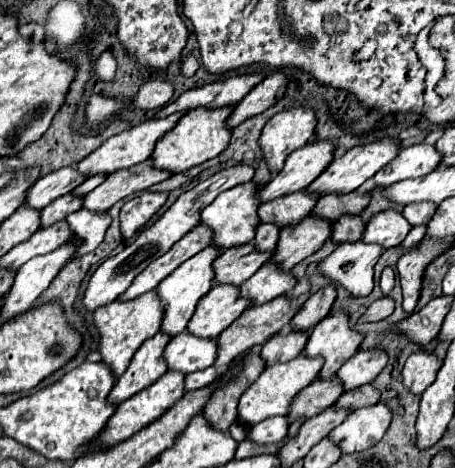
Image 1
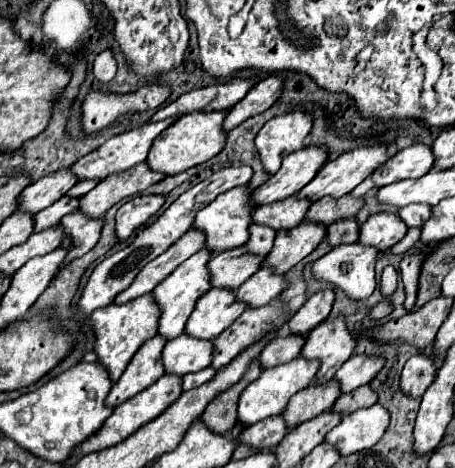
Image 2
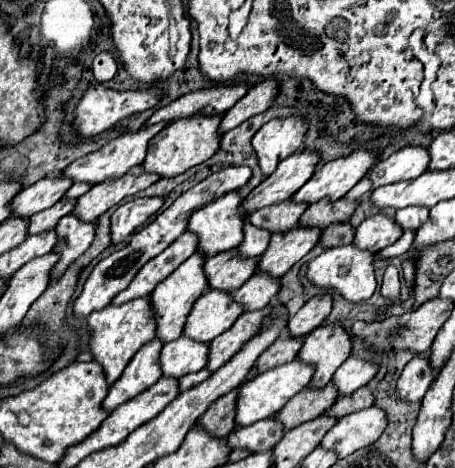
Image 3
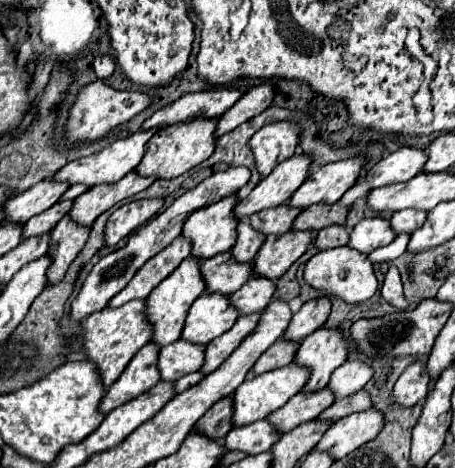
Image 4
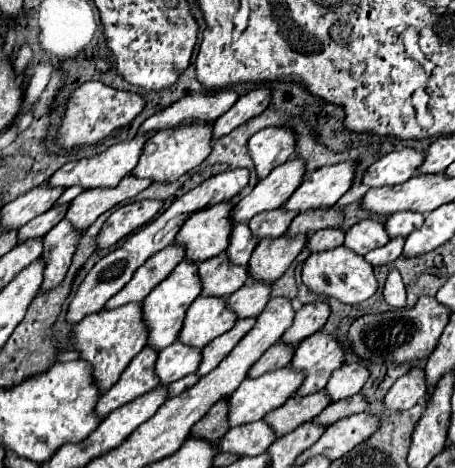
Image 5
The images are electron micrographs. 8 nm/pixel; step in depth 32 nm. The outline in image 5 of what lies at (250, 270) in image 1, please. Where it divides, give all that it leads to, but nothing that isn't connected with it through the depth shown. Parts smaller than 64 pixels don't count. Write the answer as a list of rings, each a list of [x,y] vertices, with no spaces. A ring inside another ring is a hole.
[[[218,254],[210,260],[200,262],[198,272],[204,286],[202,294],[206,296],[228,298],[232,292],[248,282],[248,266],[230,264],[226,254]]]

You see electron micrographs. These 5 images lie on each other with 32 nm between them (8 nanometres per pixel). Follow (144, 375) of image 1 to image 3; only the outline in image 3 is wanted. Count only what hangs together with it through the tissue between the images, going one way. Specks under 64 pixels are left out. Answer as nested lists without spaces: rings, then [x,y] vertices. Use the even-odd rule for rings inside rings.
[[[154,338],[136,352],[136,356],[122,372],[120,380],[116,380],[110,386],[110,392],[102,404],[106,410],[114,410],[116,406],[128,402],[130,398],[138,396],[140,392],[144,392],[146,388],[158,382],[158,378],[162,376],[162,368],[160,368],[162,346],[164,342]]]

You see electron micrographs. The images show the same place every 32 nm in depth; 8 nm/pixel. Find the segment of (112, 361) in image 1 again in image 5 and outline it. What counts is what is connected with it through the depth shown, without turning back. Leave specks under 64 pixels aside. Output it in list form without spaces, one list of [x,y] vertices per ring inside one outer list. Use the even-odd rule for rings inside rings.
[[[142,302],[124,304],[114,310],[102,310],[86,316],[78,322],[72,330],[72,342],[76,344],[78,352],[86,362],[94,368],[94,378],[102,392],[106,392],[130,364],[130,360],[146,346],[148,330],[144,328],[142,320]]]

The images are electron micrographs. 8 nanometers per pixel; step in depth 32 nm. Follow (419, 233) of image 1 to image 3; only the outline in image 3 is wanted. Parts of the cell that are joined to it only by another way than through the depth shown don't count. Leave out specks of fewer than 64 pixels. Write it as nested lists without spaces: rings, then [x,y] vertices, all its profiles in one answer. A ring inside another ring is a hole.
[[[406,230],[404,238],[400,238],[396,244],[392,244],[392,246],[388,246],[388,248],[384,248],[384,250],[376,252],[376,258],[388,258],[388,256],[398,256],[398,254],[408,252],[408,250],[410,250],[410,246],[412,246],[414,236],[416,236],[416,230]]]

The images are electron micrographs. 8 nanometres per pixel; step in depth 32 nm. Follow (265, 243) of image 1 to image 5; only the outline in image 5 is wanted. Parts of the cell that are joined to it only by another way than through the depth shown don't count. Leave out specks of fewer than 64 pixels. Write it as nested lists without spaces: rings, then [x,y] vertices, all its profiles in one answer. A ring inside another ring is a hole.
[[[240,222],[234,226],[234,232],[230,236],[230,246],[226,250],[228,258],[236,266],[248,264],[254,248],[258,246],[258,238],[252,236],[252,230],[248,228],[248,222]]]

